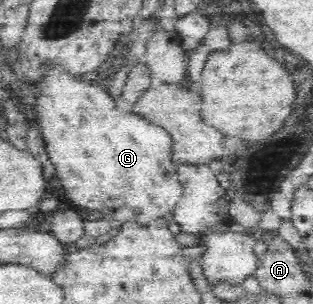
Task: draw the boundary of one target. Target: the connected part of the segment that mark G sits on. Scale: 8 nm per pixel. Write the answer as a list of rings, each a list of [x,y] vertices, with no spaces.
[[[50,66],[50,75],[35,85],[40,92],[36,116],[46,140],[47,152],[56,167],[55,175],[60,176],[67,198],[81,211],[98,210],[109,220],[132,221],[140,225],[164,218],[172,214],[182,198],[176,165],[172,162],[172,139],[164,129],[148,123],[130,112],[117,109],[116,101],[110,98],[105,87],[85,82],[80,75],[63,72],[59,66]]]

